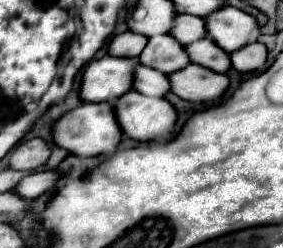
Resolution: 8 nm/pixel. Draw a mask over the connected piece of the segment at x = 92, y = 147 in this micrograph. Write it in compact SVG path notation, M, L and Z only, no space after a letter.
M83 103L81 107L75 107L67 111L55 125L53 125L53 143L57 147L67 149L69 153L77 157L95 157L95 155L111 155L117 151L117 145L121 141L121 129L115 119L115 111L111 103Z

